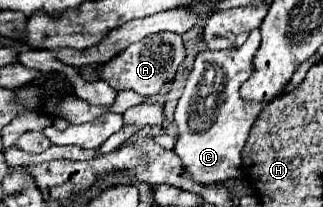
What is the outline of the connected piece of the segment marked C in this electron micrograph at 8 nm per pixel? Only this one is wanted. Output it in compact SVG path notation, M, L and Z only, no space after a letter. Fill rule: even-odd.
M254 29L254 31L250 31L246 43L236 47L236 49L202 51L196 57L194 67L188 75L184 93L182 93L182 97L176 105L176 115L174 115L174 121L178 125L178 141L176 141L174 153L182 159L184 173L200 185L222 183L222 181L236 179L236 177L242 175L242 157L240 157L240 153L246 145L250 127L254 125L254 119L258 117L258 113L264 107L258 107L258 103L254 105L254 103L246 103L244 99L240 99L238 89L252 73L252 57L254 57L254 51L258 49L258 45L260 45L260 29Z

